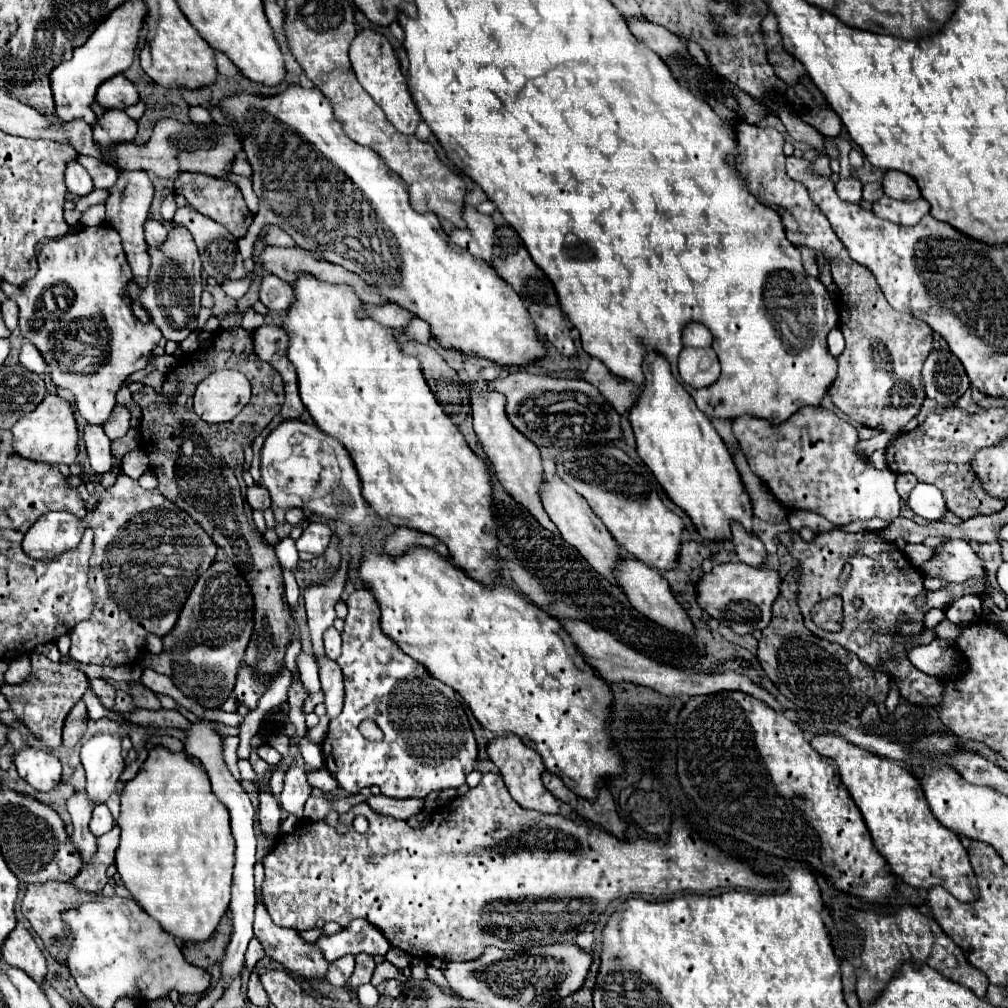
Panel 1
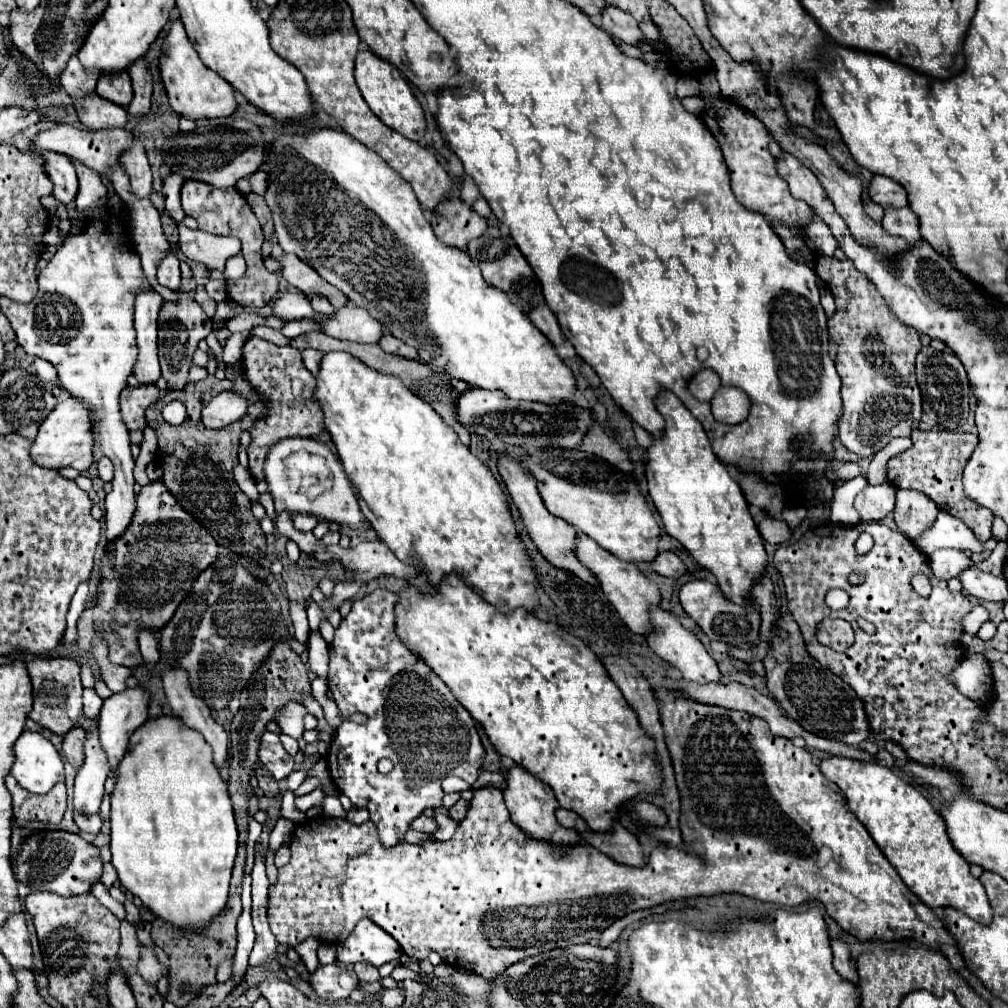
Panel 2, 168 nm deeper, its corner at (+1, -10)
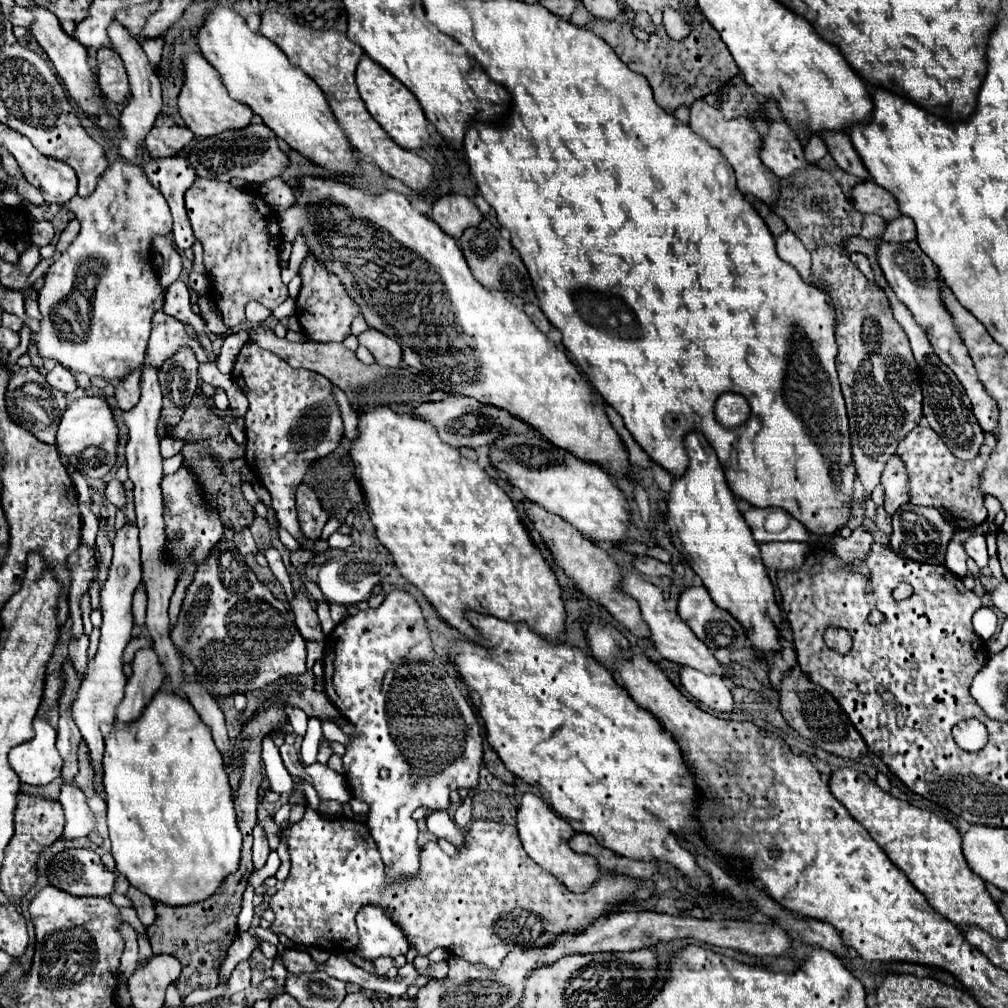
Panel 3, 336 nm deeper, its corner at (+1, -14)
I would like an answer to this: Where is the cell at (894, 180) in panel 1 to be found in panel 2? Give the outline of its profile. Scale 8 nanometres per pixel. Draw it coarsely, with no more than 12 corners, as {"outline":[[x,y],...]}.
{"outline":[[885,176],[871,180],[869,196],[883,208],[903,208],[905,188]]}

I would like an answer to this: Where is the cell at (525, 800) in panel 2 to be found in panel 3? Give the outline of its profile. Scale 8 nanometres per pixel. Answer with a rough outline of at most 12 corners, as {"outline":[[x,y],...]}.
{"outline":[[525,794],[517,830],[525,852],[571,892],[601,868],[569,848],[575,830]]}

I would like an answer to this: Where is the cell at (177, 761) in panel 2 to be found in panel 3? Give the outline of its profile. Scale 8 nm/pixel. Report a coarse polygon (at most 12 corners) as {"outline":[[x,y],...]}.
{"outline":[[159,690],[103,724],[117,872],[209,898],[241,832],[211,730]]}

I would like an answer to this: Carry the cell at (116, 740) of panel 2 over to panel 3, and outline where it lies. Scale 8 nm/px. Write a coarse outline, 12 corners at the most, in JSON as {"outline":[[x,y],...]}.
{"outline":[[153,648],[137,650],[117,720],[135,720],[165,680]]}

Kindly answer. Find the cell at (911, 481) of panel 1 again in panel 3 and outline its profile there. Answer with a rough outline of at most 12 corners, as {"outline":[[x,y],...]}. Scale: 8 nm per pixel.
{"outline":[[903,504],[889,546],[941,566],[953,526],[937,508]]}

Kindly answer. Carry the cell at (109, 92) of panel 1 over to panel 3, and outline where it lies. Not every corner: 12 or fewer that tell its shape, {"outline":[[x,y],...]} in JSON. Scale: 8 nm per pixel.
{"outline":[[97,52],[103,94],[125,102],[129,82],[119,54]]}

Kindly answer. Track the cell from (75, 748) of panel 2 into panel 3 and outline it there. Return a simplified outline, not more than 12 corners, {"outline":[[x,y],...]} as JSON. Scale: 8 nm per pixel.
{"outline":[[79,744],[79,774],[75,784],[87,798],[95,796],[89,748]]}

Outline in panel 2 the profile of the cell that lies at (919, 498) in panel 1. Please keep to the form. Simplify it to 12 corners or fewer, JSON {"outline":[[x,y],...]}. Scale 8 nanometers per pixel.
{"outline":[[945,510],[913,540],[927,556],[937,548],[983,546],[959,518]]}

